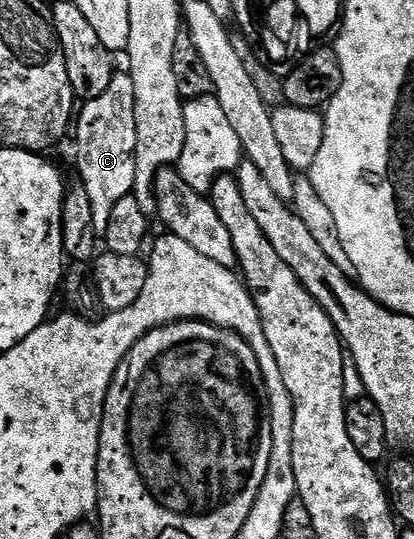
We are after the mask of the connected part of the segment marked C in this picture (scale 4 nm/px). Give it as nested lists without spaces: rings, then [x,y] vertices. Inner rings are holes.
[[[116,71],[100,97],[86,101],[78,109],[73,124],[75,148],[79,151],[79,176],[83,188],[89,194],[93,210],[93,226],[103,234],[112,216],[113,206],[121,198],[135,191],[135,151],[137,150],[137,114],[133,78],[130,71]]]

